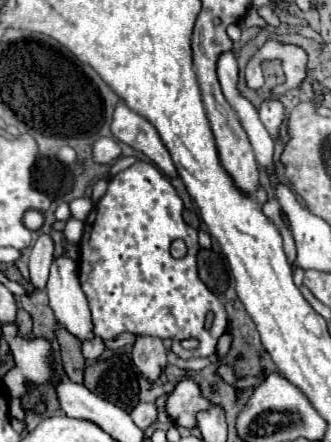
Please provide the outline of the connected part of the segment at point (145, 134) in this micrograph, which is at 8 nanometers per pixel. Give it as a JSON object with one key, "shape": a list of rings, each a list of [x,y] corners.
{"shape":[[[119,102],[117,108],[115,108],[111,132],[119,142],[125,142],[131,148],[135,148],[137,152],[145,154],[167,178],[177,176],[171,154],[165,148],[163,140],[159,138],[157,130],[153,128],[153,124],[147,122],[137,112],[129,110],[123,102]]]}

